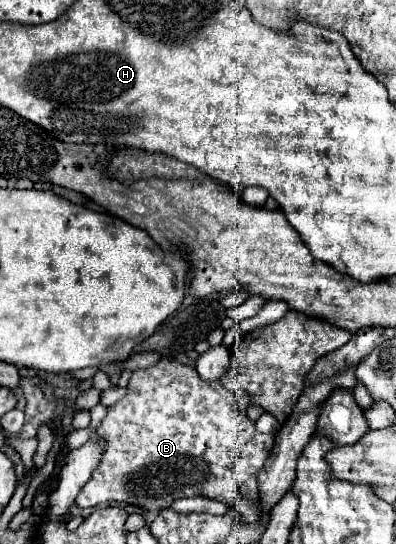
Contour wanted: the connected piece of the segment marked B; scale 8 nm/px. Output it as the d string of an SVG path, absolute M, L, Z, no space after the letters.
M163 358L157 366L135 370L129 380L127 396L109 408L107 418L97 428L95 436L105 436L107 450L93 478L79 492L77 506L91 508L115 500L145 510L163 510L177 498L207 496L225 502L243 524L259 524L263 510L257 490L257 470L261 470L265 458L269 458L273 436L261 434L255 428L255 422L247 418L249 406L249 394L237 396L225 390L221 382L205 382L189 364Z

